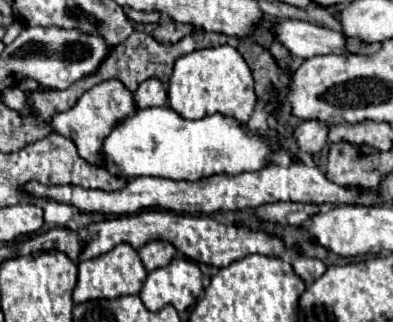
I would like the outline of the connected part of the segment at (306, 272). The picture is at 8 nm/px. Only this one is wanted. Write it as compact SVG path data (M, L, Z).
M304 255L294 257L292 259L292 267L298 273L298 277L304 279L306 285L312 285L326 271L326 265L320 259L310 259L310 257L304 257Z

